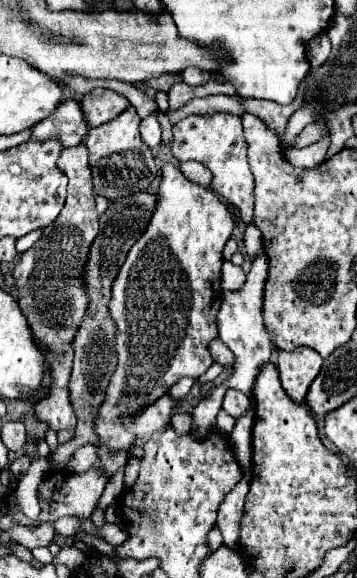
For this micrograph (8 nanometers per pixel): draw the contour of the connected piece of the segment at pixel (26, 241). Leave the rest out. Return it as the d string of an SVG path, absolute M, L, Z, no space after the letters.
M38 229L38 231L32 231L32 233L28 233L28 235L24 235L16 241L16 251L18 253L24 253L24 251L28 251L38 239L40 239L40 235L42 235L42 231Z

